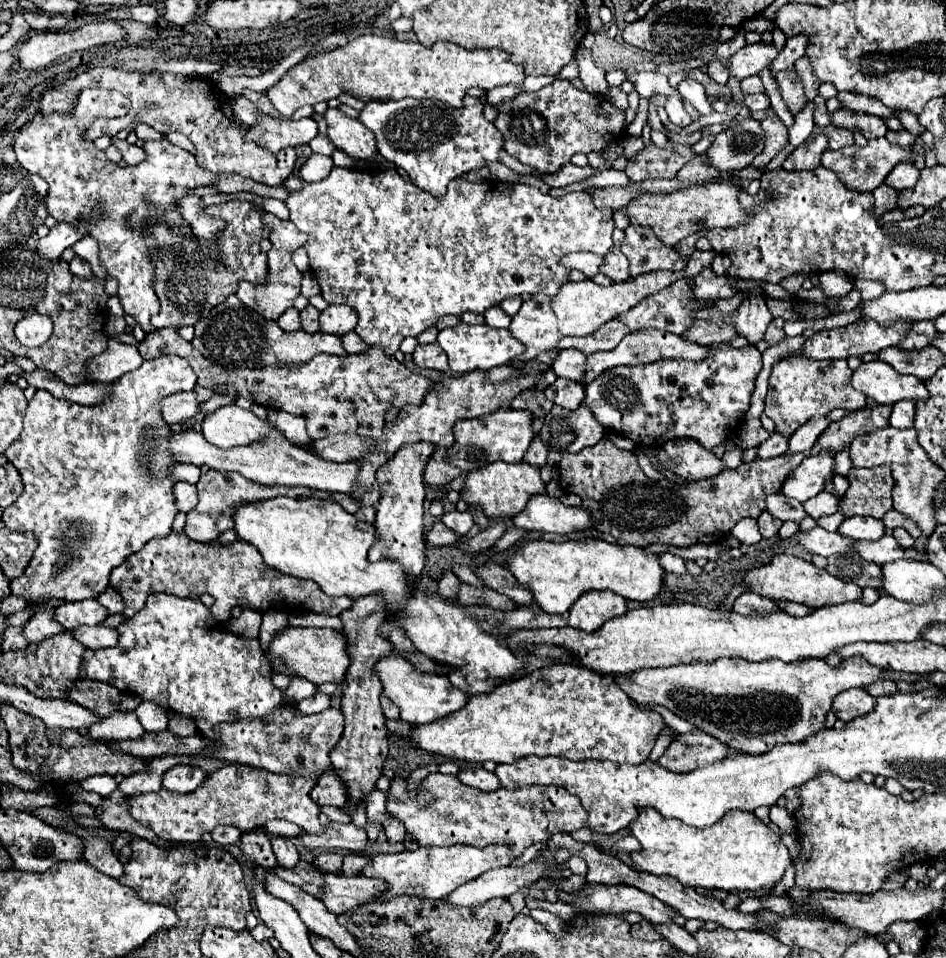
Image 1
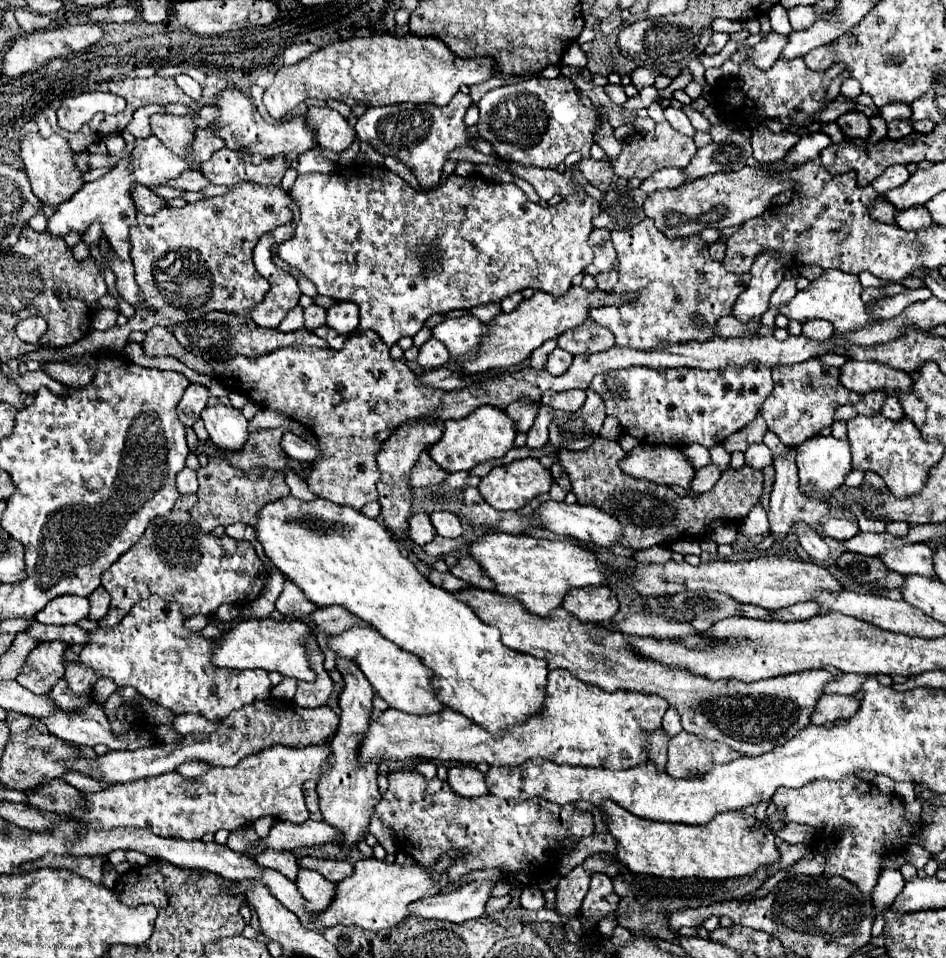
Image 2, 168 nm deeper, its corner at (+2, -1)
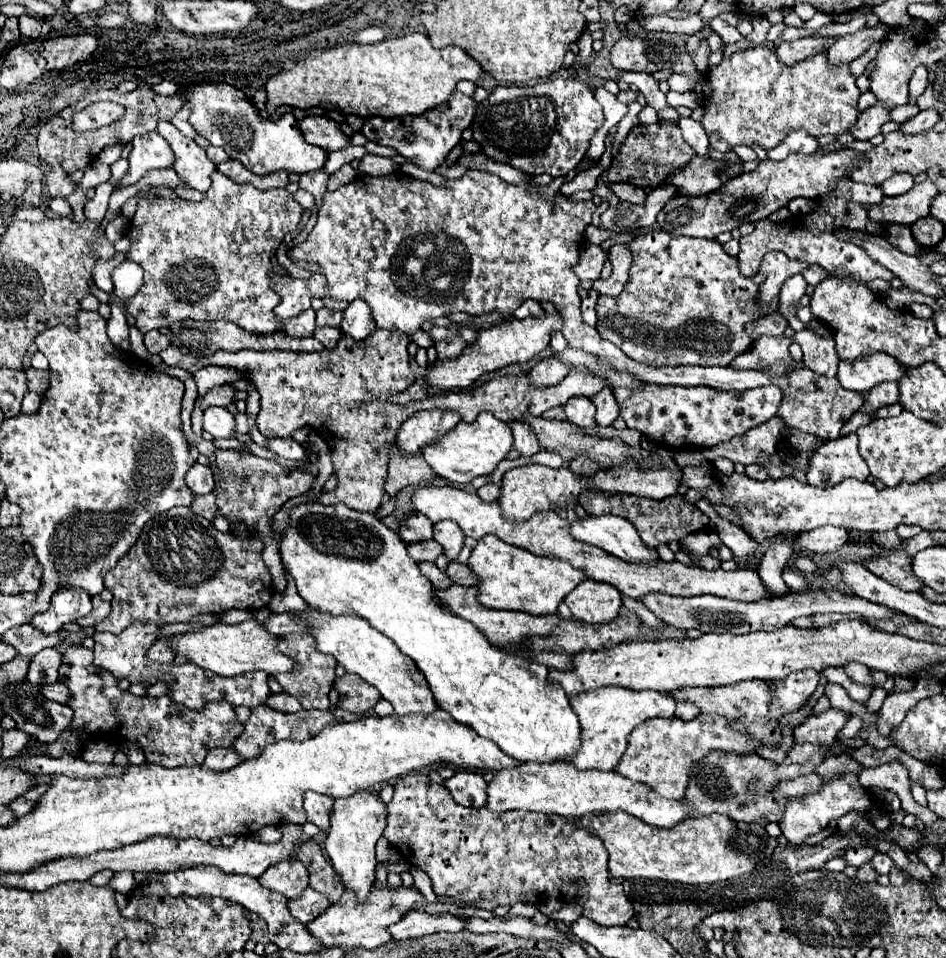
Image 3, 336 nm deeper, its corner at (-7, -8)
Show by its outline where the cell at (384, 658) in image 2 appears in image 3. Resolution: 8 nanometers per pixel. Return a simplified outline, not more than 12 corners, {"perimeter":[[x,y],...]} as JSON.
{"perimeter":[[291,611],[317,651],[397,715],[437,707],[423,673],[355,613]]}

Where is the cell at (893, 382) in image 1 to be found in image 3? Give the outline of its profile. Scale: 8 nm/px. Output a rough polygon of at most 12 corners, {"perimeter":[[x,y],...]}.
{"perimeter":[[887,353],[839,361],[843,389],[865,393],[905,373]]}

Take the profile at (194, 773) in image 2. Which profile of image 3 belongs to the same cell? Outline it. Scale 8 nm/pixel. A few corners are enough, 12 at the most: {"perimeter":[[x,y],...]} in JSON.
{"perimeter":[[233,747],[209,751],[203,767],[227,771],[243,761]]}

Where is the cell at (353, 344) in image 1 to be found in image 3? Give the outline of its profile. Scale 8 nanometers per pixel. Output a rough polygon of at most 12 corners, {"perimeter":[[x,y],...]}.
{"perimeter":[[317,327],[313,331],[323,347],[333,349],[341,331],[337,327]]}

